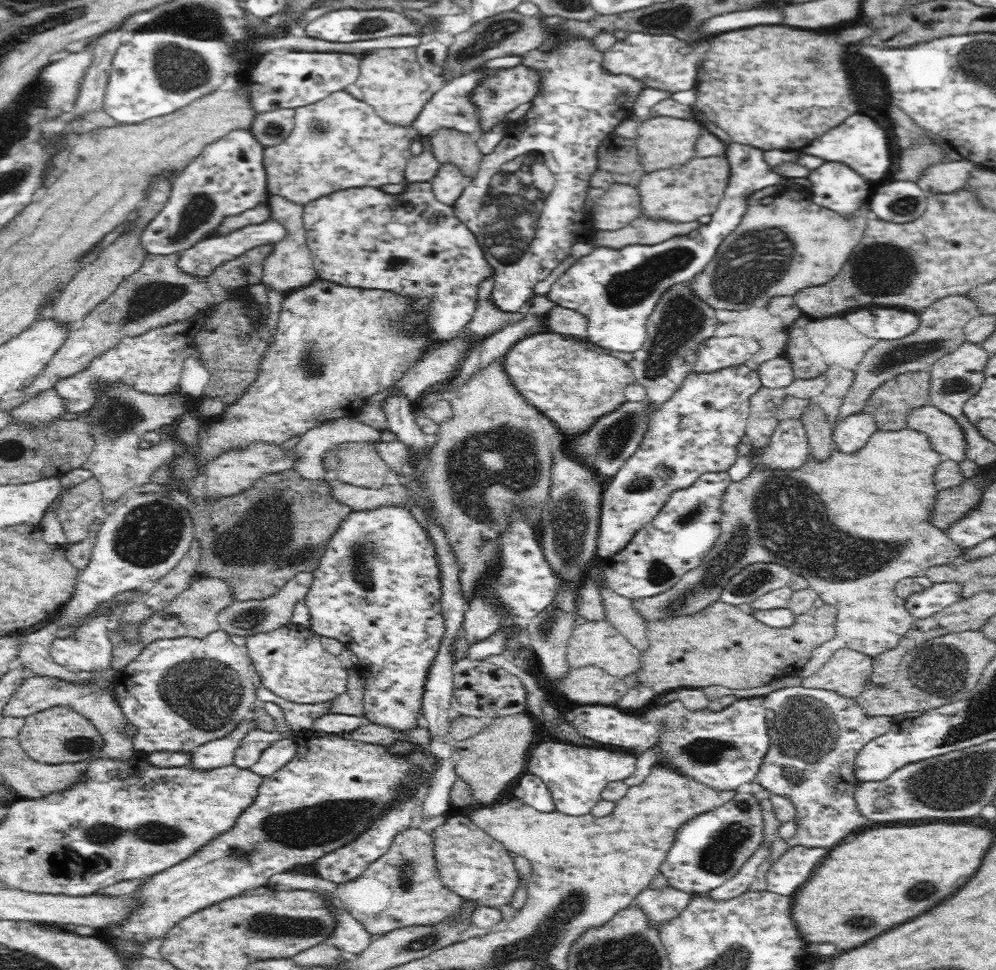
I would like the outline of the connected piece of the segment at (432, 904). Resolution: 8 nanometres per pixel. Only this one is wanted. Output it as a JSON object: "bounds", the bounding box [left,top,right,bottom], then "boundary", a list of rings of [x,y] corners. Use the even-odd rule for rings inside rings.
{"bounds":[334,827,464,936],"boundary":[[[410,827],[399,832],[390,848],[366,872],[354,880],[338,884],[334,890],[338,903],[370,936],[404,927],[434,927],[444,921],[457,921],[463,913],[464,899],[448,890],[436,868],[434,843],[427,827]]]}

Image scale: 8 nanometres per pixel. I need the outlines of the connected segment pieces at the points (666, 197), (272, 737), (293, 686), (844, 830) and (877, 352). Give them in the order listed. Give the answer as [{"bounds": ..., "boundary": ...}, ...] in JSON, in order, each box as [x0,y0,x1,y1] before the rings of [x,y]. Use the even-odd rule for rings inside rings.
[{"bounds":[638,132,731,222],"boundary":[[[710,132],[698,140],[698,158],[676,167],[657,171],[647,171],[640,179],[638,189],[642,197],[642,214],[650,219],[668,219],[672,222],[698,221],[702,216],[716,212],[726,188],[728,188],[731,168],[724,154],[724,144]]]},{"bounds":[232,729,294,769],"boundary":[[[261,729],[253,730],[236,748],[232,765],[240,769],[249,769],[258,762],[260,755],[266,748],[283,738],[294,738],[294,735],[293,732],[281,734],[278,730],[274,730],[274,732],[264,732]]]},{"bounds":[244,622,349,704],"boundary":[[[290,622],[282,628],[247,636],[244,647],[252,668],[262,678],[262,686],[272,694],[293,704],[321,704],[346,692],[349,673],[336,656],[323,647],[320,637],[310,627]]]},{"bounds":[756,687,894,849],"boundary":[[[793,687],[776,690],[763,697],[766,708],[765,719],[767,734],[770,740],[768,752],[762,758],[758,768],[756,781],[771,793],[789,798],[796,807],[797,833],[787,839],[789,846],[807,846],[808,848],[831,849],[848,838],[854,830],[868,826],[868,819],[864,819],[857,812],[854,801],[854,788],[858,780],[854,777],[854,756],[869,741],[888,733],[894,718],[889,716],[870,717],[855,702],[848,698],[841,698],[828,690],[809,690],[808,688]]]},{"bounds":[837,295,978,420],"boundary":[[[950,295],[936,300],[917,313],[919,326],[914,333],[897,340],[878,340],[853,370],[854,380],[840,405],[837,420],[861,412],[869,396],[887,380],[904,373],[926,371],[940,356],[954,352],[965,343],[964,326],[978,314],[978,307],[972,299],[965,295]]]}]

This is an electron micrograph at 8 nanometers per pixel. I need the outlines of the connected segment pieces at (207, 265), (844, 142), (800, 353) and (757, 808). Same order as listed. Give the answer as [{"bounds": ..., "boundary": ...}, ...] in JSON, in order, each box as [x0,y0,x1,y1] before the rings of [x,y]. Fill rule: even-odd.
[{"bounds":[177,219,288,279],"boundary":[[[270,219],[263,224],[248,226],[242,230],[236,230],[228,236],[218,236],[216,238],[206,237],[201,242],[190,246],[186,250],[180,252],[179,262],[177,263],[178,269],[185,274],[185,276],[192,276],[197,279],[208,278],[212,276],[218,266],[222,266],[224,262],[230,262],[240,258],[242,254],[246,254],[253,248],[264,246],[267,244],[275,245],[278,242],[283,242],[288,238],[288,231],[284,226],[276,220]]]},{"bounds":[804,114,892,183],"boundary":[[[860,114],[850,116],[840,126],[828,130],[818,140],[812,140],[812,144],[804,152],[812,154],[812,156],[820,156],[824,160],[848,164],[860,176],[867,180],[872,180],[872,182],[879,183],[883,181],[884,176],[889,174],[891,172],[890,168],[892,168],[892,150],[890,150],[886,130],[880,124],[876,124],[872,118],[860,116]]]},{"bounds":[785,316,827,379],"boundary":[[[809,316],[797,318],[789,328],[790,340],[785,350],[785,357],[790,361],[796,379],[816,378],[824,374],[827,364],[820,351],[810,342],[806,328],[810,322]]]},{"bounds":[660,789,764,895],"boundary":[[[739,789],[727,804],[692,818],[675,834],[675,841],[660,868],[667,883],[689,895],[705,894],[736,876],[764,840],[762,805],[747,790]]]}]

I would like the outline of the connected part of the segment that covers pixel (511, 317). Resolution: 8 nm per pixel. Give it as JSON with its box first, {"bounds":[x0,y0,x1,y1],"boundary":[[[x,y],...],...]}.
{"bounds":[465,276,525,339],"boundary":[[[491,276],[484,278],[477,288],[477,307],[475,308],[472,320],[467,324],[465,335],[468,337],[480,337],[486,339],[491,335],[505,329],[510,324],[523,320],[525,314],[519,312],[504,313],[498,307],[492,305],[490,292],[494,286],[494,279]]]}

